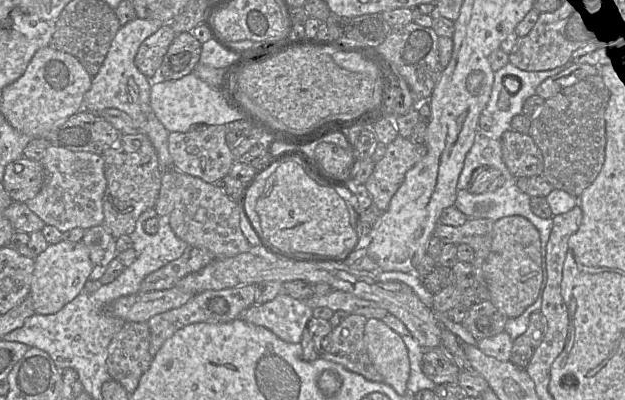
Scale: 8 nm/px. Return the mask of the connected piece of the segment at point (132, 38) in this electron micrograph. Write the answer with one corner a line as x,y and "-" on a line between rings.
136,18
121,26
113,38
108,53
98,71
92,78
90,89
83,98
83,109
88,112
99,112
104,109
119,109
133,120
136,129
144,133
153,145
162,174
173,167
173,160
168,150
169,132
157,119
150,105
150,85
134,63
136,53
142,42
154,34
165,23
160,20

